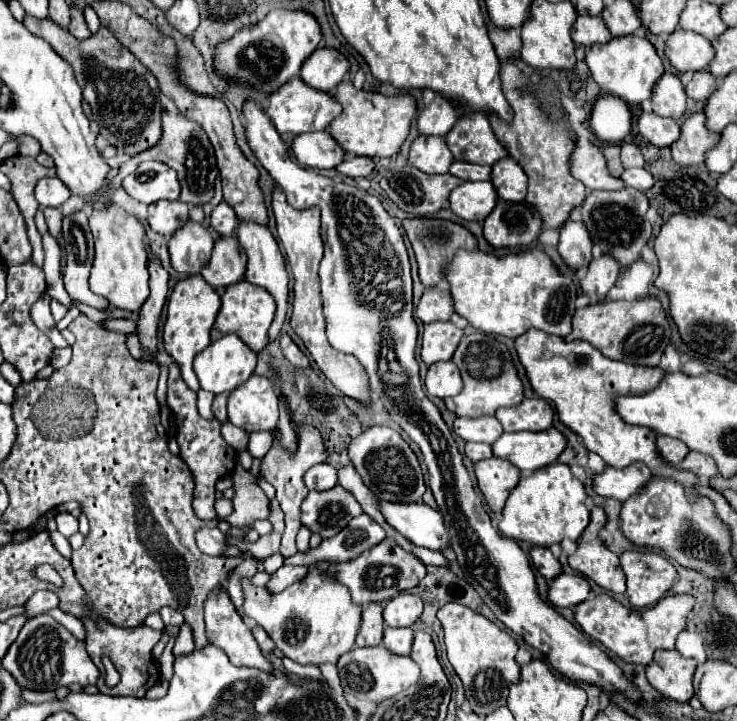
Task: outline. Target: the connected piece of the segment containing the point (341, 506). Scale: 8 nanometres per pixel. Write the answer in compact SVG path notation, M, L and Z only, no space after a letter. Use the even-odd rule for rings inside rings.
M334 486L328 492L308 492L300 508L300 522L310 532L332 538L360 514L362 508L356 498L342 486Z

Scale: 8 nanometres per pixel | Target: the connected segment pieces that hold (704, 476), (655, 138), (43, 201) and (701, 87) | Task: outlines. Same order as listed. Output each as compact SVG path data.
M688 452L686 458L676 468L678 470L690 470L700 480L708 480L708 478L718 476L718 466L716 466L714 458L708 454L700 454L700 452Z
M654 112L642 114L638 118L638 130L640 134L657 147L670 147L672 142L676 142L680 134L680 126L674 118L664 118Z
M42 178L36 184L36 200L40 206L58 208L70 198L70 190L60 182L60 178Z
M700 70L700 72L694 72L692 80L684 86L684 90L688 98L704 102L712 94L712 90L716 90L716 86L718 86L716 78L712 78L708 70Z

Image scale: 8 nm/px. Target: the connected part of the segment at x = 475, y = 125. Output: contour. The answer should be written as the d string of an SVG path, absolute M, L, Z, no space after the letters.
M482 112L460 118L446 134L446 144L454 160L464 160L472 164L492 166L494 162L508 156L504 154L504 146L496 142L494 132L490 130L490 122Z

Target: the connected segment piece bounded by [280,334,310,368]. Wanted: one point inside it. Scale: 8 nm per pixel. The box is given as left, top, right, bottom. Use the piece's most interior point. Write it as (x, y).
(297, 358)

